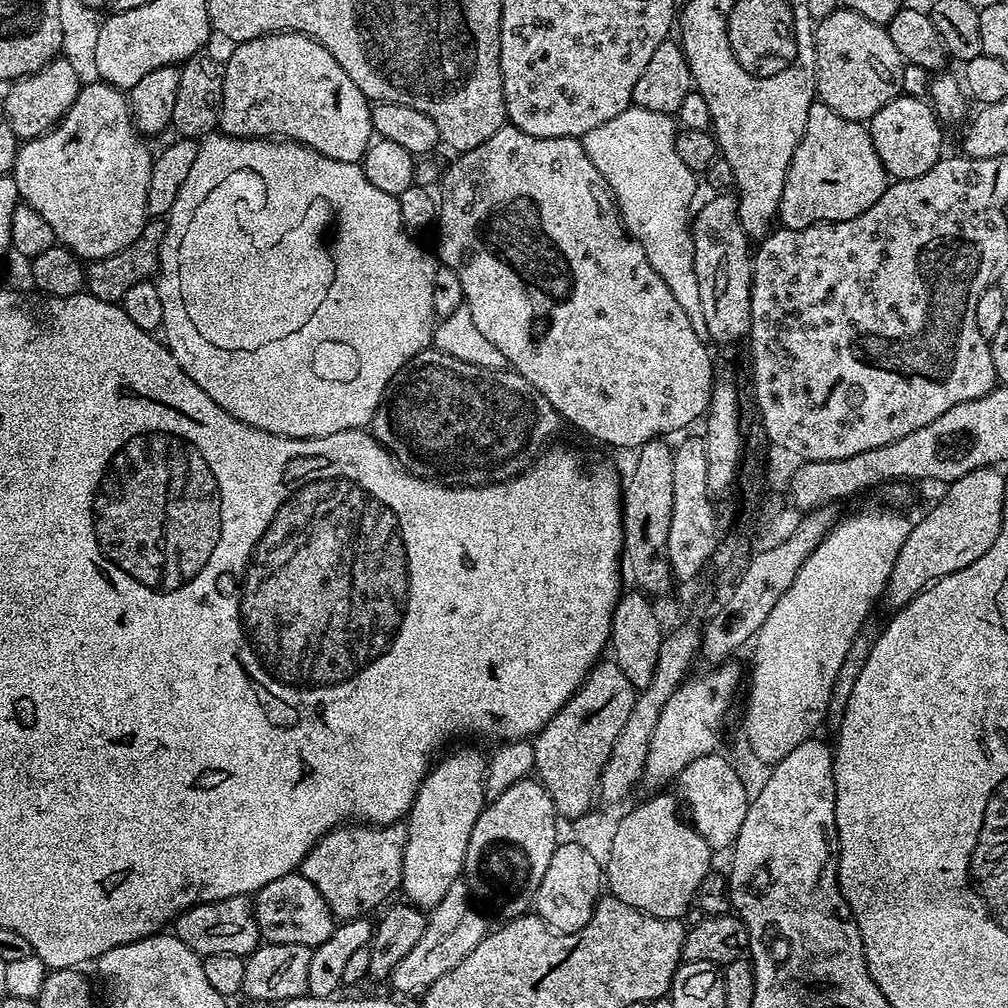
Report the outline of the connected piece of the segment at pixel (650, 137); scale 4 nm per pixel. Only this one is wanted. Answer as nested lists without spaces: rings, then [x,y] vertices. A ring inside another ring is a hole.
[[[633,106],[618,114],[618,118],[610,118],[610,122],[602,122],[602,126],[590,130],[582,137],[582,143],[590,162],[594,162],[598,174],[602,174],[602,178],[608,184],[612,199],[620,209],[620,219],[624,221],[628,235],[640,243],[650,266],[654,266],[662,282],[666,282],[678,306],[686,310],[686,318],[690,318],[690,326],[694,326],[694,334],[698,334],[700,340],[707,341],[706,318],[702,318],[702,302],[698,298],[698,278],[694,274],[692,265],[690,231],[690,213],[694,208],[692,199],[696,196],[698,176],[697,173],[690,171],[686,162],[682,162],[682,158],[678,158],[677,131],[678,124],[672,116]]]

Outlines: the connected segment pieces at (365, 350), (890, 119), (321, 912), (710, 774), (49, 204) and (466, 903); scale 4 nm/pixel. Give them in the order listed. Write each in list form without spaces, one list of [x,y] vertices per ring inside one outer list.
[[[209,135],[196,149],[194,166],[190,166],[190,174],[186,174],[186,182],[182,182],[182,190],[178,190],[178,198],[174,198],[174,206],[164,225],[158,279],[155,281],[162,298],[163,343],[181,370],[194,378],[194,382],[202,386],[226,414],[258,430],[305,440],[371,425],[376,407],[394,374],[402,370],[407,360],[432,344],[432,299],[438,260],[429,249],[428,253],[407,235],[411,236],[400,217],[399,199],[386,194],[386,190],[378,190],[378,186],[370,186],[359,163],[338,162],[305,145],[281,142],[276,138]]]
[[[901,94],[886,106],[882,106],[882,110],[878,110],[878,114],[874,114],[867,121],[866,127],[872,136],[878,158],[893,181],[918,178],[942,159],[942,124],[927,99]]]
[[[299,871],[274,878],[274,882],[258,889],[254,894],[254,907],[260,927],[260,939],[265,944],[317,948],[319,944],[326,942],[326,938],[330,938],[338,923],[330,906],[326,906],[326,898],[322,898],[322,894],[314,890],[314,882],[301,876]]]
[[[720,752],[703,755],[696,758],[677,776],[675,782],[677,795],[685,800],[690,807],[691,823],[709,848],[713,850],[729,849],[742,828],[742,821],[746,818],[746,810],[750,796],[745,792],[742,782],[732,768],[727,757]]]
[[[103,82],[85,84],[74,106],[66,110],[54,128],[32,140],[23,141],[17,147],[16,164],[10,175],[16,181],[21,201],[46,218],[59,243],[79,256],[81,261],[101,260],[126,250],[126,246],[142,234],[150,219],[146,190],[150,186],[154,152],[148,149],[148,144],[149,141],[132,124],[128,97],[121,89]]]
[[[452,884],[450,890],[446,890],[442,902],[431,909],[426,930],[422,938],[418,938],[418,946],[414,946],[414,950],[410,950],[410,954],[406,954],[406,958],[394,966],[390,984],[400,992],[420,994],[438,982],[442,974],[454,970],[454,966],[458,966],[458,962],[462,962],[462,958],[466,958],[466,954],[470,954],[470,950],[474,950],[474,946],[478,946],[478,942],[482,942],[482,938],[490,931],[490,924],[484,921],[483,914],[475,906],[467,884]]]

